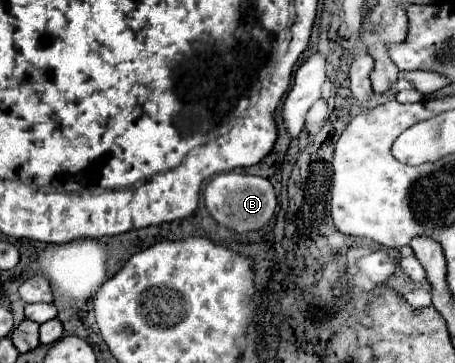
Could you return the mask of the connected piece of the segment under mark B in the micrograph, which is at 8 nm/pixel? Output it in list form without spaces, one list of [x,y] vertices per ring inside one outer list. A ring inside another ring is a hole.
[[[223,172],[217,174],[205,188],[205,206],[209,214],[221,224],[235,232],[249,232],[263,228],[275,214],[277,198],[273,184],[267,178],[251,176],[251,174],[237,174],[237,172]]]

